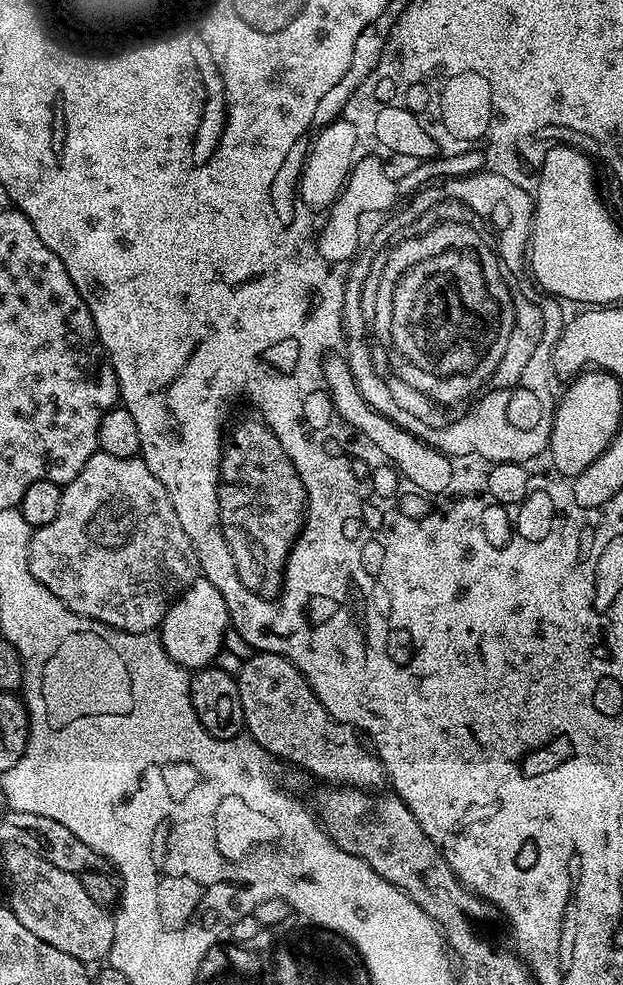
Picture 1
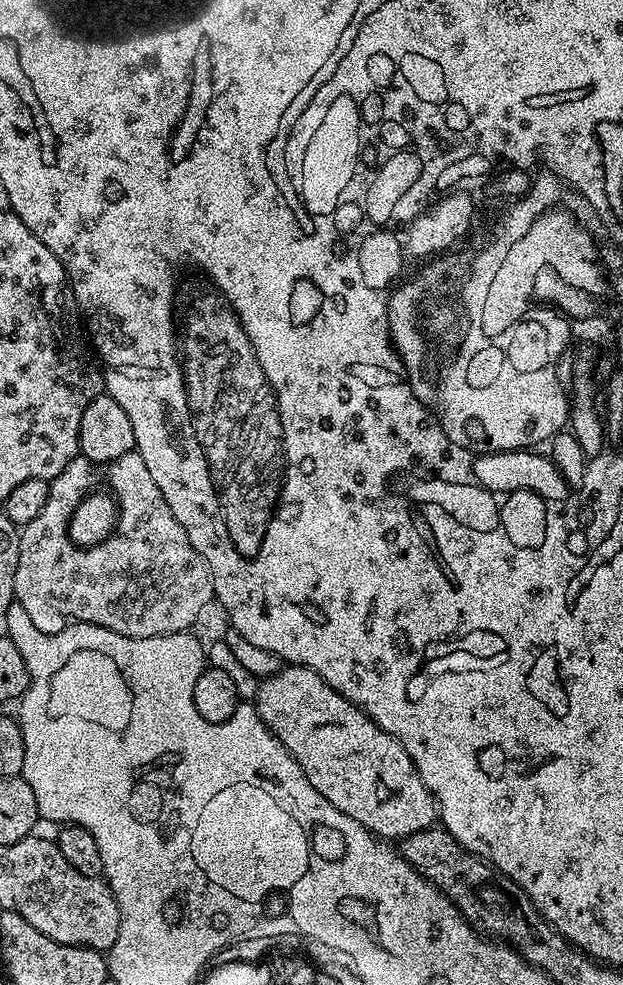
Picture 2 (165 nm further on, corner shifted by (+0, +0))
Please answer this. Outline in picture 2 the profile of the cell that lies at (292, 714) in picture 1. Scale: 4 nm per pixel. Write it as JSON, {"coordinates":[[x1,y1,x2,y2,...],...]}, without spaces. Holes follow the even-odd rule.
{"coordinates":[[288,664,273,676,259,681,254,697,256,712,262,722,278,738,282,746,302,766,302,774,310,778,310,786,330,802,342,814,354,818,365,830,384,842,399,842,418,830,431,828,437,823,436,798,422,782,410,754,386,730,382,730,372,719,364,715,344,695,336,692,312,668,303,664]]}

